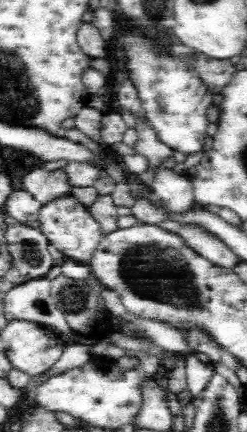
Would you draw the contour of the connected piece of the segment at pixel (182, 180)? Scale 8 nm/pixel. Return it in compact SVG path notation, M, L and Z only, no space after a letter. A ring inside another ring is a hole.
M161 169L155 175L151 191L159 199L167 215L185 215L195 205L193 193L195 189L191 185L189 173L175 173L169 169Z

